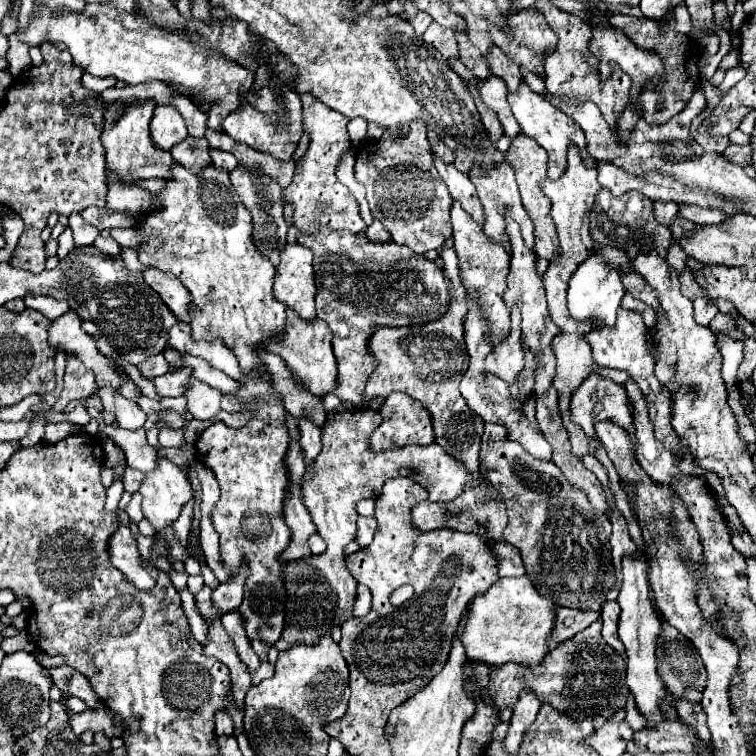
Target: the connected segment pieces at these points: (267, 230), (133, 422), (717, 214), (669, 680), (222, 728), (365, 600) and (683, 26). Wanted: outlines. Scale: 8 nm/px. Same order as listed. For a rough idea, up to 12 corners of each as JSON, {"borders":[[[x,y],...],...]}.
{"borders":[[[238,169],[230,181],[252,213],[258,251],[276,267],[286,245],[282,187]],[[116,395],[122,429],[144,427],[146,413],[134,401]],[[680,205],[682,217],[694,223],[720,223],[724,211],[702,209],[698,205]],[[664,621],[658,673],[674,697],[700,703],[706,669]],[[226,711],[216,713],[216,733],[234,735],[232,719]],[[358,585],[353,607],[355,617],[363,617],[371,609],[371,593]],[[686,5],[674,9],[676,29],[690,36],[693,26]]]}

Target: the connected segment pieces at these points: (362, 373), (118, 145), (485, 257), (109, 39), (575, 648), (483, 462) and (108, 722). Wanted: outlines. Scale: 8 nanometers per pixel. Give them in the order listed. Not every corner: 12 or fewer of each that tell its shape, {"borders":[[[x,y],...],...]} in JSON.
{"borders":[[[298,233],[316,317],[334,333],[334,395],[362,407],[376,325],[436,321],[446,273],[364,233]],[[154,99],[104,113],[106,169],[120,179],[170,177],[150,137]],[[460,205],[452,239],[464,287],[490,319],[490,343],[510,331],[510,253]],[[112,3],[52,15],[20,35],[64,41],[74,63],[126,85],[186,87],[208,127],[254,73]],[[598,619],[542,667],[494,665],[482,701],[522,689],[570,713],[610,719],[626,707],[626,661]],[[486,423],[480,471],[504,539],[560,607],[616,585],[606,515],[552,461],[504,461]],[[98,711],[70,714],[70,725],[76,735],[84,731],[118,737],[112,725],[112,711]]]}

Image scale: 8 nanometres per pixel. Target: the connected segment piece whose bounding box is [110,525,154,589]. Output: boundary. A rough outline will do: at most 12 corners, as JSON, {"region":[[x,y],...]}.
{"region":[[124,525],[110,539],[110,561],[138,589],[154,579]]}

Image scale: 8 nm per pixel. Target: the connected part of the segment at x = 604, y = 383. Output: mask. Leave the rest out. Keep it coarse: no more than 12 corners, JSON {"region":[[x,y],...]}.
{"region":[[592,371],[574,391],[572,421],[596,435],[610,419],[634,437],[624,385]]}

